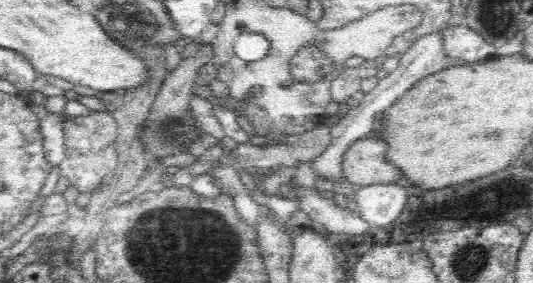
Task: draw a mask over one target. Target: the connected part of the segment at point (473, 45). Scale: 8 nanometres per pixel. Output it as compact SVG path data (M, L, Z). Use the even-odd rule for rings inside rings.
M465 24L444 30L443 50L449 61L452 59L461 60L464 65L500 57L492 44L488 44L477 32Z

